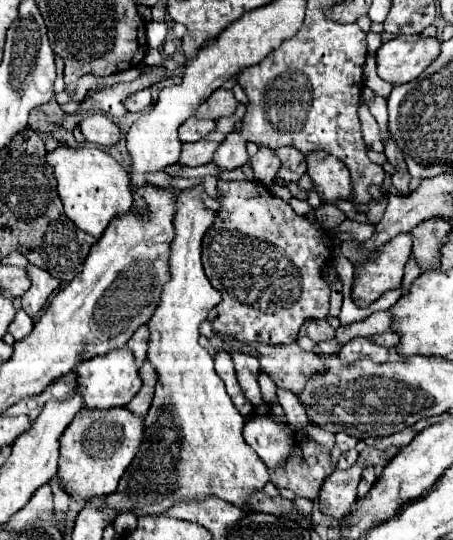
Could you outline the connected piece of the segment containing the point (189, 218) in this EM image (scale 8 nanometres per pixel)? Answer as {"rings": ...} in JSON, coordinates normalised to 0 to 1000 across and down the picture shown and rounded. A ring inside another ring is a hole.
{"rings":[[[448,337],[404,352],[386,367],[386,441],[373,470],[377,515],[360,526],[351,567],[325,607],[333,615],[325,663],[351,693],[338,748],[320,770],[320,807],[364,807],[360,856],[333,844],[333,867],[298,863],[298,893],[241,919],[232,930],[258,948],[351,952],[400,926],[448,926],[461,915],[536,937],[550,911],[581,907],[594,870],[563,833],[536,815],[541,774],[514,752],[492,704],[470,685],[470,659],[439,637],[439,604],[488,559],[444,489],[444,444],[479,393],[453,381]]]}

